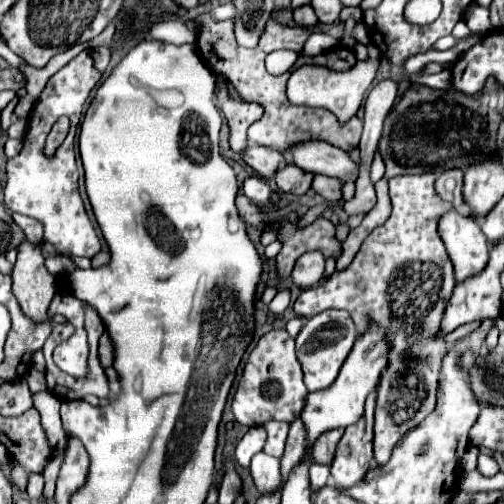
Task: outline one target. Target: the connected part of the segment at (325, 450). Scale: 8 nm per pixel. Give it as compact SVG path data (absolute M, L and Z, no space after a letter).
M335 429L325 437L319 437L317 445L313 445L313 461L319 465L331 465L335 457L335 447L341 437L343 437L343 429Z

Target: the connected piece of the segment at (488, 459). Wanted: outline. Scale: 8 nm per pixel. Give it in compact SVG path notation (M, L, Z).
M479 453L479 461L477 461L477 469L483 473L483 475L487 475L487 477L491 477L491 475L495 475L497 471L499 471L499 465L497 465L497 461L491 457L491 455L485 455L485 453Z

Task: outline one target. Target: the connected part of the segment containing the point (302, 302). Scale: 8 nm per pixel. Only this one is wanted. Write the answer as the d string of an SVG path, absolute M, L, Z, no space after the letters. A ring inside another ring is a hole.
M435 173L391 177L389 195L393 203L393 213L389 221L383 227L377 227L363 241L359 253L355 255L355 259L347 269L335 271L315 287L303 289L297 301L293 303L295 313L301 317L313 317L325 309L345 309L349 311L351 319L357 325L357 335L365 333L365 329L371 323L385 329L385 335L389 337L387 339L389 361L377 385L377 407L375 407L375 461L381 465L389 461L393 445L435 409L441 361L451 347L445 343L443 337L439 337L439 331L445 307L453 295L455 273L453 263L445 251L445 245L437 233L437 215L441 215L445 209L451 209L451 205L447 205L447 201L443 201L435 193L435 179L437 179Z

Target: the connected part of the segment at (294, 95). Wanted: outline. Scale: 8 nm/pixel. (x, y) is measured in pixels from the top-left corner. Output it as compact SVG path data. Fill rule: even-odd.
M373 43L367 45L367 49L369 49L369 59L357 61L357 65L347 71L333 71L333 69L327 69L321 65L299 67L287 83L287 97L289 97L290 103L309 107L325 107L331 113L335 113L339 123L347 123L351 117L357 115L357 111L363 103L363 97L365 97L367 89L371 87L377 67L379 67L379 49Z

